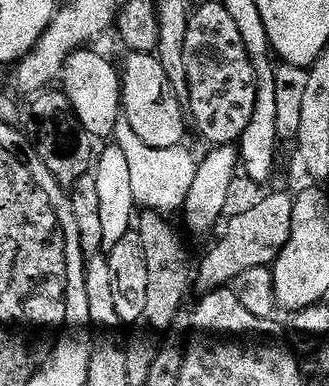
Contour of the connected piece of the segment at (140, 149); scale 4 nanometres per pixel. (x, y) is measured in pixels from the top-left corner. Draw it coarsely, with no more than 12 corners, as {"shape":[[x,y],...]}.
{"shape":[[127,120],[126,154],[137,205],[183,209],[198,163],[187,147],[146,146]]}

